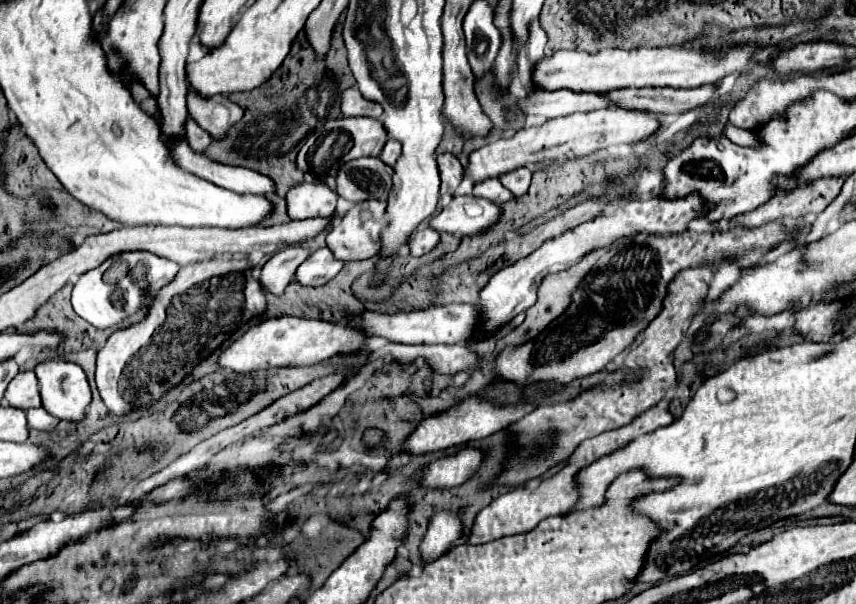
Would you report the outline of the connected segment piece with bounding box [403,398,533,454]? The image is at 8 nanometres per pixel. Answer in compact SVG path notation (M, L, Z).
M467 398L459 406L455 406L453 410L447 410L447 412L443 412L439 416L423 420L417 426L417 430L407 438L403 448L407 452L413 452L413 454L423 454L423 452L435 452L435 450L443 450L443 448L449 448L449 446L465 444L469 440L479 440L479 438L485 438L485 436L489 436L493 432L499 432L499 430L507 428L509 424L521 420L521 416L525 416L531 410L533 410L533 406L529 406L529 404L497 408L489 400Z

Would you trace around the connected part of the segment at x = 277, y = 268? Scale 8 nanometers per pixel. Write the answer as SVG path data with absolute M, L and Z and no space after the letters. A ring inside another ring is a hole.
M293 246L293 248L285 248L281 252L277 252L263 268L259 274L259 284L265 292L281 296L285 292L285 288L289 286L289 282L295 276L297 266L309 256L311 252L301 248L301 246Z

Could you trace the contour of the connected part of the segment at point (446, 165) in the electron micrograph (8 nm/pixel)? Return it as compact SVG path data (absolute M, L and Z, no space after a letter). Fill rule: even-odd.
M439 154L437 156L439 172L441 172L441 194L453 194L463 178L463 166L455 154Z

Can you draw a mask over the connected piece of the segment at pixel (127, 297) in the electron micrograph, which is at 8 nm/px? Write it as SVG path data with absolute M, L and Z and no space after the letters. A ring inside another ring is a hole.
M125 252L105 260L99 268L85 272L73 286L73 310L95 328L113 328L135 314L147 300L167 286L179 272L179 264L153 256L149 252Z

